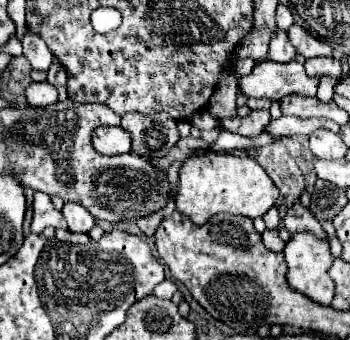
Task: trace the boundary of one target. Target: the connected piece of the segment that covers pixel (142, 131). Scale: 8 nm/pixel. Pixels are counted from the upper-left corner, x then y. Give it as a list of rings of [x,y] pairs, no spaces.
[[[164,112],[122,116],[122,128],[132,134],[132,152],[144,158],[162,158],[180,140],[176,120]]]

